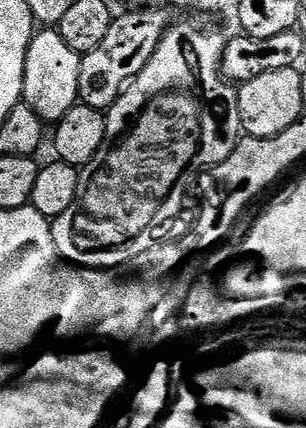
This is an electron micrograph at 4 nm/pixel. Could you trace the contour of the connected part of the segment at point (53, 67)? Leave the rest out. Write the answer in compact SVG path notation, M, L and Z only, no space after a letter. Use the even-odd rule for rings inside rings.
M43 28L35 32L30 40L24 63L22 101L28 107L32 107L32 111L36 111L36 115L40 115L43 122L56 123L64 115L68 115L72 106L79 104L78 88L82 59L83 54L72 51L72 47L64 43L57 28Z

